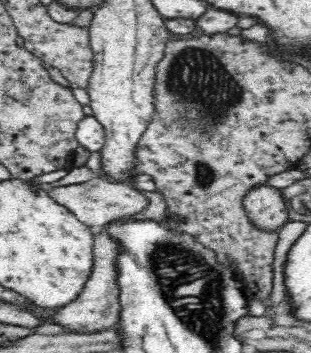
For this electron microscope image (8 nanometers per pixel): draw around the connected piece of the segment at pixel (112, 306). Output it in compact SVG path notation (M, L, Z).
M105 227L95 231L95 247L93 247L93 271L87 279L87 283L83 285L81 293L77 295L75 301L71 301L69 305L61 307L51 321L55 323L55 327L61 333L79 333L79 335L87 335L87 331L109 331L109 329L117 329L121 323L121 303L119 303L119 283L117 283L117 265L115 261L121 255L121 243L111 239L105 231Z

